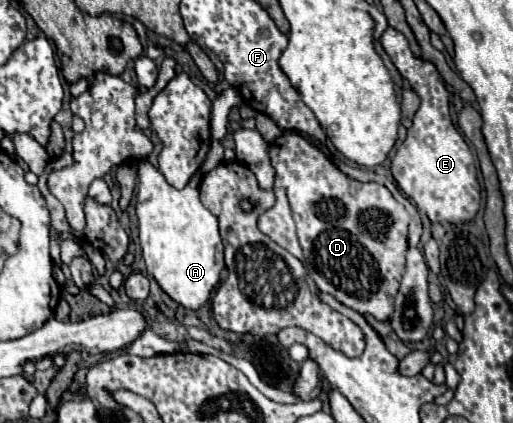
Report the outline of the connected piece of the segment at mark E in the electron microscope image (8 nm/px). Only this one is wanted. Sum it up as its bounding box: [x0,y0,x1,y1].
[381,28,481,224]

